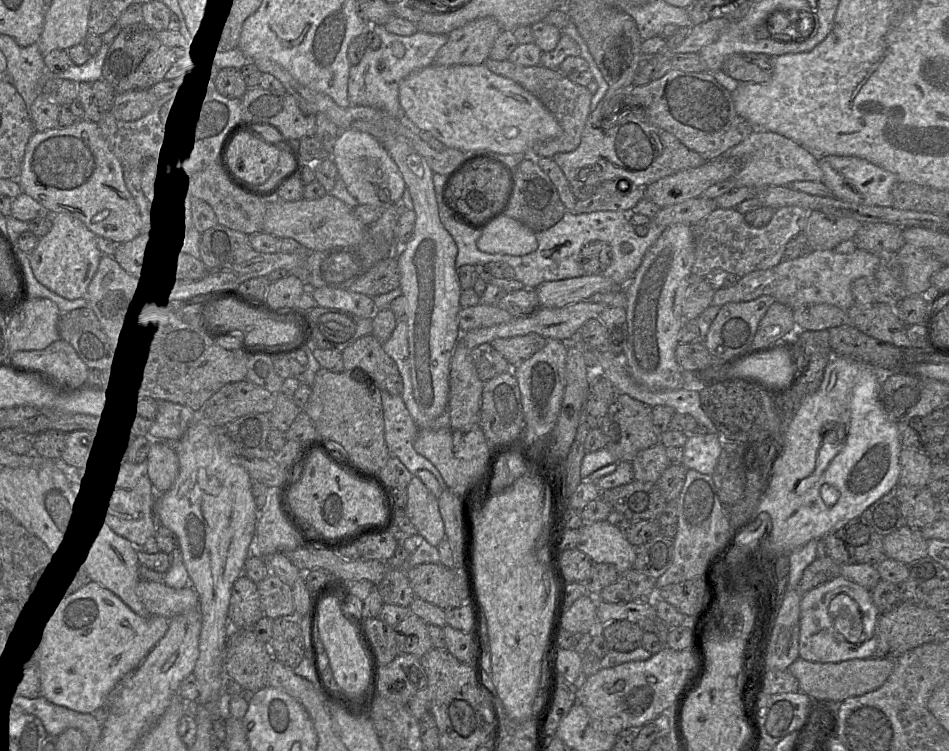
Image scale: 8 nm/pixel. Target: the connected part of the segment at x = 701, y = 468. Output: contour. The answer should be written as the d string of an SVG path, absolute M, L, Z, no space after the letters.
M717 433L689 436L683 446L682 465L699 473L712 475L721 453Z

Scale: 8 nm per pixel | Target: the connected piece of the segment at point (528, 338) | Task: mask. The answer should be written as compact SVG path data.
M537 333L511 338L496 338L490 342L510 364L511 368L531 357L542 349L547 339Z

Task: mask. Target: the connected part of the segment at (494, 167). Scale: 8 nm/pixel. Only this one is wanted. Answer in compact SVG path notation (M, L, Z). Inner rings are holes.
M478 158L468 162L450 181L447 196L455 207L473 224L485 225L502 207L509 188L507 170L498 162L488 158Z

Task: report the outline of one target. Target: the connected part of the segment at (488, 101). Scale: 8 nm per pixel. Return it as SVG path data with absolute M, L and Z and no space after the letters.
M484 64L477 65L452 65L452 66L438 66L430 65L421 70L411 73L404 78L399 84L399 101L403 108L406 117L421 131L425 131L436 137L447 148L455 148L466 153L486 153L493 152L499 154L526 154L532 155L532 148L535 144L557 138L561 136L563 130L556 118L550 111L535 97L532 93L524 89L520 84L515 81L497 75L491 72Z

